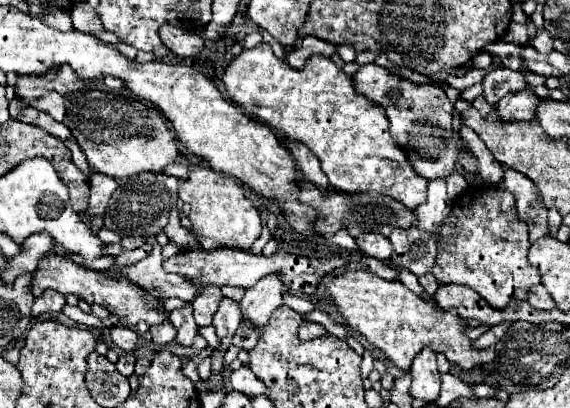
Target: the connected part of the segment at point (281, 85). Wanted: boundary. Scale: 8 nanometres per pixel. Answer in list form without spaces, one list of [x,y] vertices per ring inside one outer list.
[[[259,43],[253,49],[241,51],[223,75],[225,89],[231,97],[231,101],[245,113],[251,115],[269,127],[287,133],[285,137],[305,143],[315,157],[321,161],[321,169],[329,179],[329,185],[345,191],[345,193],[357,193],[361,187],[371,187],[381,195],[389,195],[397,201],[401,201],[405,207],[415,209],[427,199],[427,181],[421,181],[421,177],[413,171],[411,163],[407,161],[403,149],[397,147],[393,137],[387,129],[387,117],[385,111],[377,105],[373,105],[367,97],[359,95],[353,89],[353,79],[345,75],[329,57],[313,55],[307,59],[305,67],[301,71],[291,69],[285,59],[277,57],[267,43]]]

